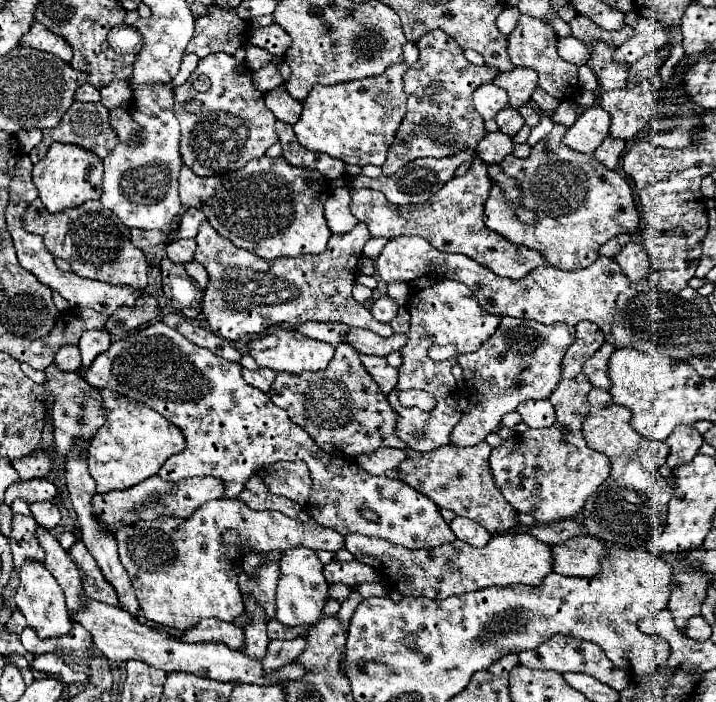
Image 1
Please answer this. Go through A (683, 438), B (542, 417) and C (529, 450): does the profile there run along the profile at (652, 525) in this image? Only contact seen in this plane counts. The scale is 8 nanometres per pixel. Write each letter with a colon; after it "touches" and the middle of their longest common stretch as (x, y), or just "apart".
A: touches (668, 453)
B: apart
C: touches (593, 449)

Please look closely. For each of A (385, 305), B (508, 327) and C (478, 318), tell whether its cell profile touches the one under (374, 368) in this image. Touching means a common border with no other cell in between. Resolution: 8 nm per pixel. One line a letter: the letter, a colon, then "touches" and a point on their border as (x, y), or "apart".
A: apart
B: apart
C: touches (396, 383)

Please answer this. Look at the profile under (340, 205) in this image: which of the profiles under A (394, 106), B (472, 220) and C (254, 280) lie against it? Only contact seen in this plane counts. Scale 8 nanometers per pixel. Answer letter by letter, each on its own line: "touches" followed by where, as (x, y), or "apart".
A: apart
B: touches (350, 207)
C: touches (345, 231)

